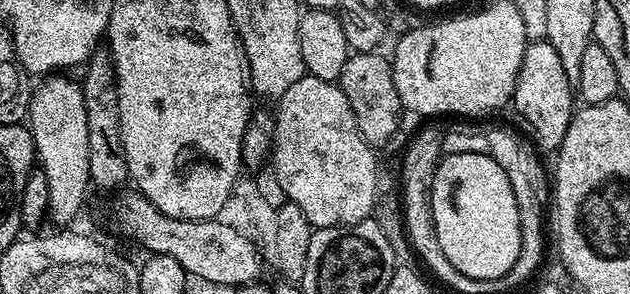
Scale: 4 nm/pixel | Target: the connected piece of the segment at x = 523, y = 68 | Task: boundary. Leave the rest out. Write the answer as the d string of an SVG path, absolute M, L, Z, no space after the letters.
M529 41L524 47L524 55L520 61L520 70L516 73L516 86L512 90L510 102L511 105L516 105L517 112L528 121L535 145L541 151L555 152L559 150L566 136L566 128L574 113L574 105L572 106L574 83L566 76L566 68L562 68L558 52L554 52L548 41L539 41Z

